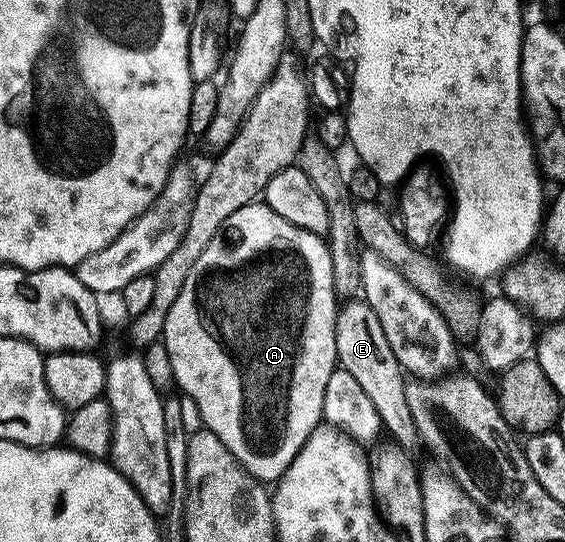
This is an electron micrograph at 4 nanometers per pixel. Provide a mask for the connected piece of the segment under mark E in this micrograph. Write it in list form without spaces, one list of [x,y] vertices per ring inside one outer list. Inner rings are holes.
[[[354,299],[339,308],[336,349],[339,368],[348,371],[352,379],[363,388],[368,399],[371,399],[381,417],[383,430],[386,431],[389,427],[408,427],[411,402],[406,401],[403,370],[392,355],[376,313],[365,300]]]

